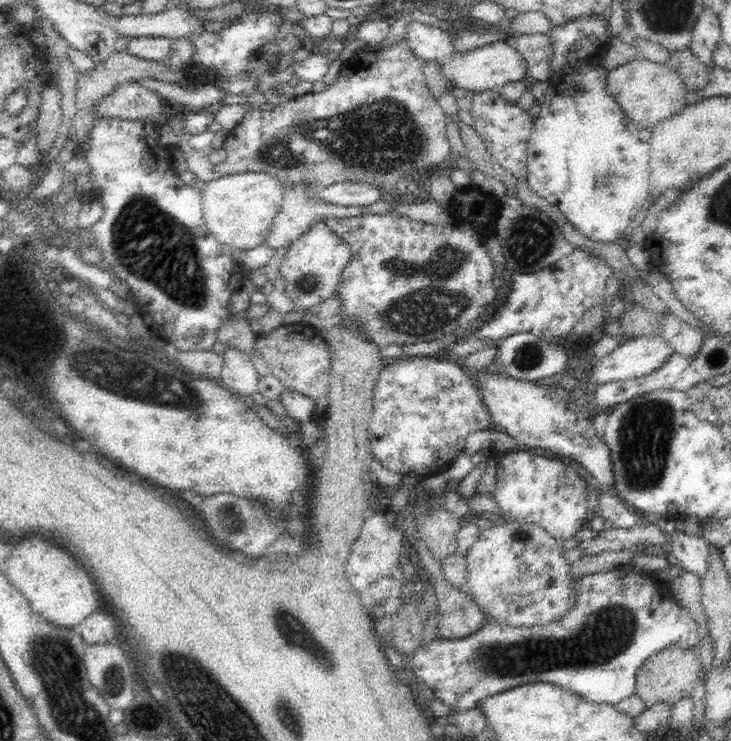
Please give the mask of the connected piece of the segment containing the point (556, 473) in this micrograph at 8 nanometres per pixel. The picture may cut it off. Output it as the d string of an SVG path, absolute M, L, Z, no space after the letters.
M510 451L498 460L496 488L492 492L505 515L539 524L560 542L573 538L588 525L584 478L572 467L547 453Z

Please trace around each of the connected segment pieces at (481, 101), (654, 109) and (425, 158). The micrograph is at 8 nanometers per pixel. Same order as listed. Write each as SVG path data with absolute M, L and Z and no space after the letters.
M484 90L474 94L470 112L478 136L484 142L487 152L495 158L496 165L509 176L526 181L527 143L534 126L534 119L528 111L520 109L516 102L504 100L496 90Z
M641 57L608 71L606 80L607 95L620 105L626 118L638 128L650 129L679 113L686 106L689 94L683 79L669 63L658 64Z
M401 39L377 51L363 50L342 65L336 82L319 93L296 96L274 110L252 108L242 122L229 132L223 145L227 158L223 164L213 165L218 176L258 172L271 175L282 186L297 183L314 183L328 187L338 182L370 183L393 192L401 179L410 172L444 166L452 160L451 141L446 136L446 116L426 84L422 60Z

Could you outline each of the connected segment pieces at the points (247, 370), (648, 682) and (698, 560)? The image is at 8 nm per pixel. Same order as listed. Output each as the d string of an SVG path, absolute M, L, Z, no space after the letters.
M233 346L227 347L222 357L223 367L218 381L233 394L250 402L252 395L259 394L258 371L254 368L248 354Z
M678 644L671 645L664 651L650 656L642 664L642 667L635 674L636 690L634 693L642 698L647 709L659 703L674 705L676 702L691 696L691 692L696 688L696 679L701 669L692 648L680 647Z
M676 531L669 535L671 549L669 550L679 562L682 572L692 572L704 579L708 572L709 542L702 535L690 535L684 531Z

